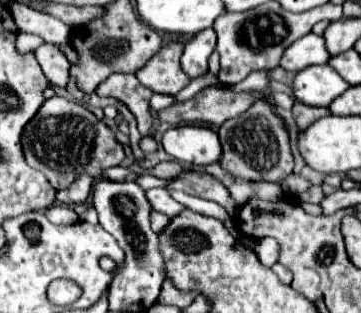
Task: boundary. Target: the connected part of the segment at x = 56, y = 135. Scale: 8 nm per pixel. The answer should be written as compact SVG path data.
M53 96L43 102L41 110L27 122L21 134L21 146L27 164L43 172L55 190L67 188L81 174L99 178L101 170L117 166L125 158L121 144L105 122L97 120L85 106L61 96Z

